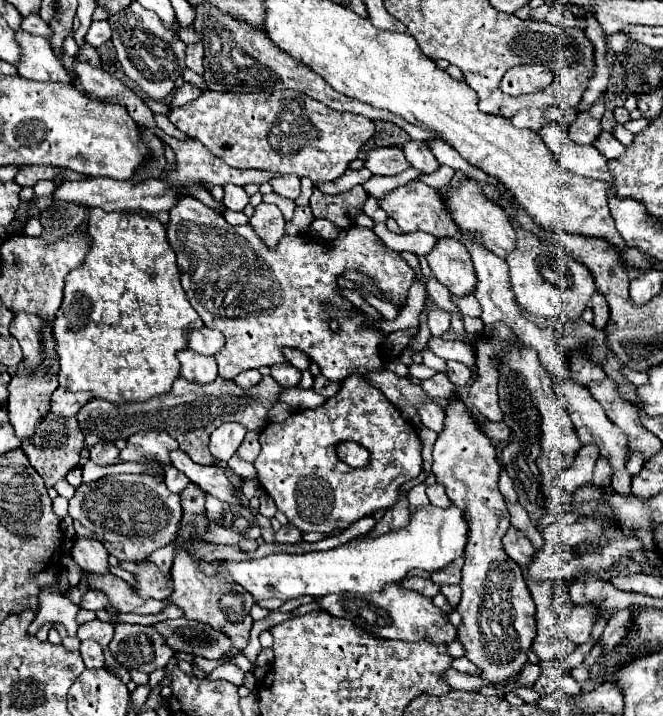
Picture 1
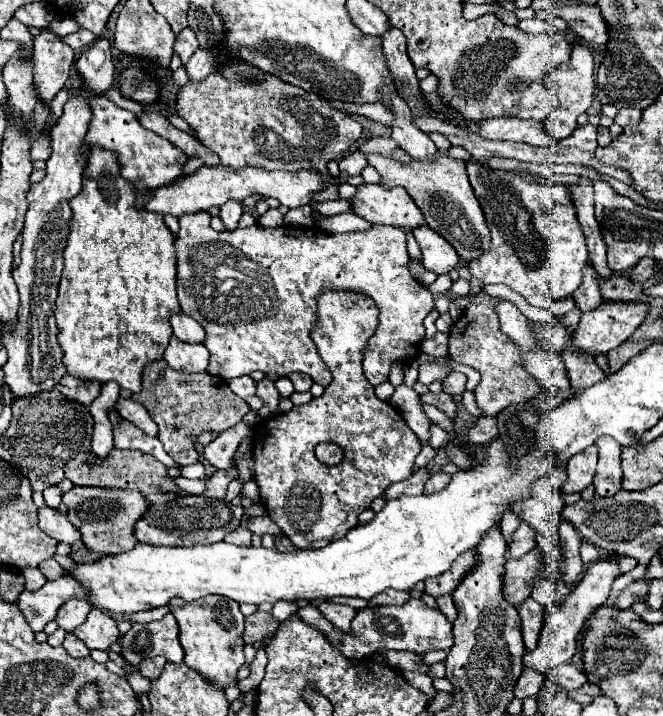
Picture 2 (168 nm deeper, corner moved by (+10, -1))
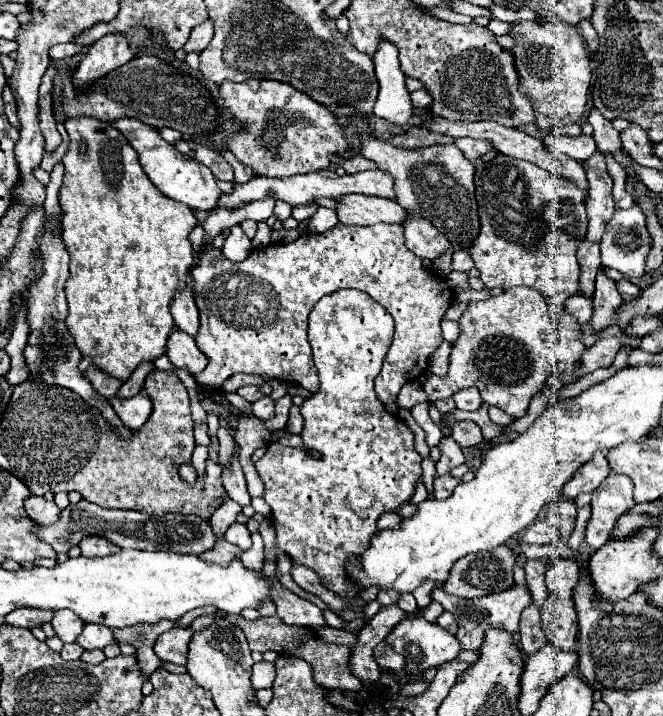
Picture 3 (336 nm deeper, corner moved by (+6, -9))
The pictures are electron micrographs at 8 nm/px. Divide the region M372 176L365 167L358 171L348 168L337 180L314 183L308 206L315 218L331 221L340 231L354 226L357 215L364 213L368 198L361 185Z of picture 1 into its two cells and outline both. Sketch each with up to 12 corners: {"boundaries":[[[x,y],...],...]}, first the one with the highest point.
{"boundaries":[[[365,167],[348,168],[337,180],[314,183],[314,188],[335,195],[364,184],[373,173]],[[359,185],[325,195],[313,188],[309,207],[340,231],[364,213],[368,193]]]}

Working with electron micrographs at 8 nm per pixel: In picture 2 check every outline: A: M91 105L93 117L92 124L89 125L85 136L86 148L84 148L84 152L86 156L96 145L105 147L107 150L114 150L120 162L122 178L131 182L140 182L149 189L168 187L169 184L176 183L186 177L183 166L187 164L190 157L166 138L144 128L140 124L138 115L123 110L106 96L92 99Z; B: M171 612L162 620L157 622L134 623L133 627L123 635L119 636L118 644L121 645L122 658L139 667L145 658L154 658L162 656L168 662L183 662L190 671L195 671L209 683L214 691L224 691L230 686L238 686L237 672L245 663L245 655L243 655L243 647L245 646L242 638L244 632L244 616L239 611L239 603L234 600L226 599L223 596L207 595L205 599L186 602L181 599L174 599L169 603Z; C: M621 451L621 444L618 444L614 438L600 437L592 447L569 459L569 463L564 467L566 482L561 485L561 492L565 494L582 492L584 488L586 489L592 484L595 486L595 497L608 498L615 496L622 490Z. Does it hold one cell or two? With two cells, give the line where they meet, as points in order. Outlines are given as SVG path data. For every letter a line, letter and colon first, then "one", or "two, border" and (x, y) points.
A: one
B: two, border (169, 613), (175, 618), (178, 625), (178, 640), (183, 651), (183, 661)
C: two, border (595, 444), (597, 447), (597, 462), (592, 483)

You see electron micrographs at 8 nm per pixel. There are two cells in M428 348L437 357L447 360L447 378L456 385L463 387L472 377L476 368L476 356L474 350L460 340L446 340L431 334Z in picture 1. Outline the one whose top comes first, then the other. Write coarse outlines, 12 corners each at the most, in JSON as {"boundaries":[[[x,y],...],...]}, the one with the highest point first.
{"boundaries":[[[431,334],[428,348],[441,359],[476,368],[474,350]],[[447,360],[447,378],[463,387],[472,369],[459,361]]]}

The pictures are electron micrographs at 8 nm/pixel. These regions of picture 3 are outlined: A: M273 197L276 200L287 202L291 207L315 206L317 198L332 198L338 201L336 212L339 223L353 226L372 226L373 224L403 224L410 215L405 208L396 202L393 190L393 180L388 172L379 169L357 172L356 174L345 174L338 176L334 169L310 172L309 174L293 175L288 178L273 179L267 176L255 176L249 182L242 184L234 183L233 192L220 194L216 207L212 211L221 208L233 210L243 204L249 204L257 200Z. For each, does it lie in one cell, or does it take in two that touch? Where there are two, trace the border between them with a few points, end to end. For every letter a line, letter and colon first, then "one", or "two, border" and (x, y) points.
A: two, border (393, 199), (377, 195), (351, 193), (343, 195), (337, 200)

